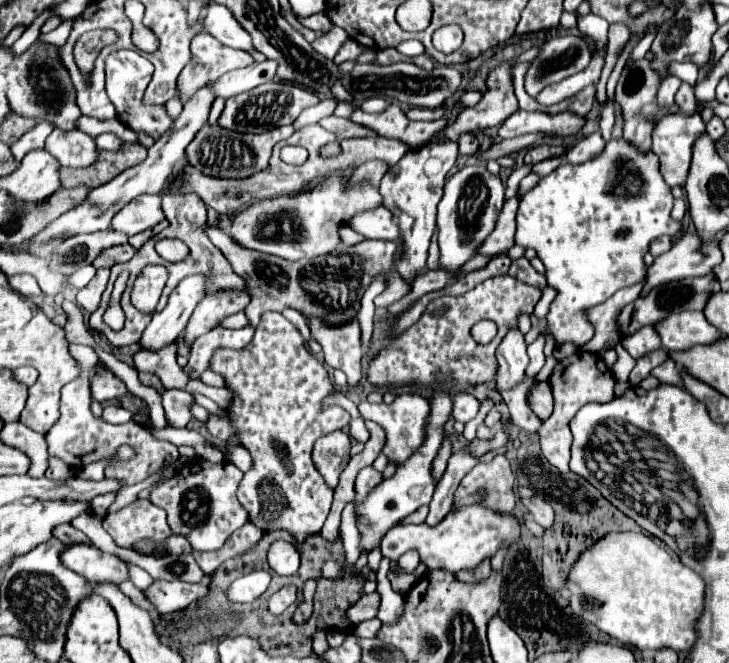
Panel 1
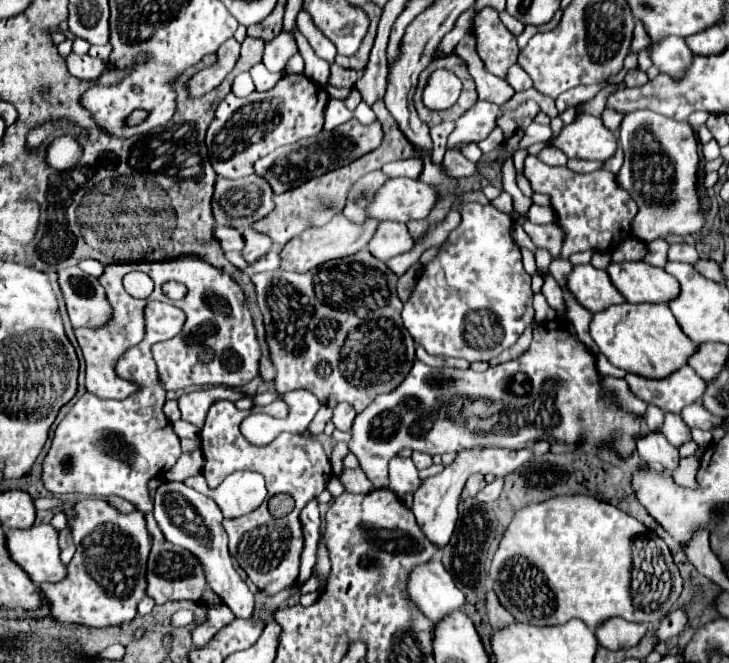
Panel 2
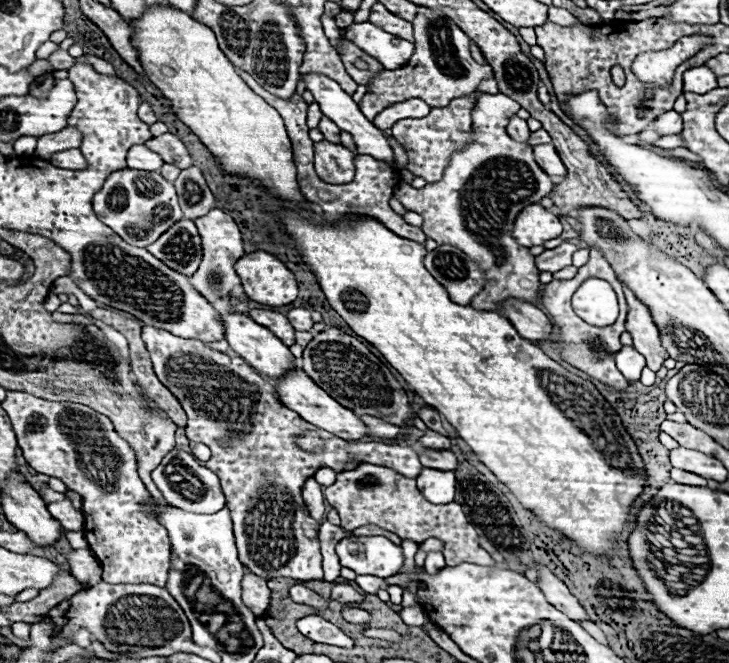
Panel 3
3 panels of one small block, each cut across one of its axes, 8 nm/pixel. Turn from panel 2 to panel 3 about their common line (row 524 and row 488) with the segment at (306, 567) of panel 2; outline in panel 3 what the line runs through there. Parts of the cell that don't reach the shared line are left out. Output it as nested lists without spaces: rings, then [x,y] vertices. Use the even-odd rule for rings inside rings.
[[[308,478],[302,486],[302,496],[304,496],[304,502],[306,502],[306,508],[310,512],[312,518],[316,520],[322,520],[324,518],[324,496],[322,496],[322,490],[320,490],[320,484],[314,480],[314,478]]]

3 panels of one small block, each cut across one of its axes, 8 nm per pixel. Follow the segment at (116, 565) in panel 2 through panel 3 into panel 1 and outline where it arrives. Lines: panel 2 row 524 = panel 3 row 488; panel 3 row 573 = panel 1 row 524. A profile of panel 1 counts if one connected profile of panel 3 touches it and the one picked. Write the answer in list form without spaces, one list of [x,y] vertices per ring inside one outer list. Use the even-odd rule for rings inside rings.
[[[136,500],[118,512],[106,514],[104,530],[114,538],[116,546],[128,550],[138,550],[138,542],[152,540],[156,558],[166,556],[164,540],[172,536],[166,512],[150,500]]]

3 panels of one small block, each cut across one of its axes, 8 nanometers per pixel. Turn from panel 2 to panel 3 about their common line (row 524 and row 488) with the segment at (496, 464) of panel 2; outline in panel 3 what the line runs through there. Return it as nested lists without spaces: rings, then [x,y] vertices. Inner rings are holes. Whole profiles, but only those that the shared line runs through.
[[[422,468],[418,474],[418,490],[434,504],[448,504],[456,494],[454,472],[436,472],[432,468]]]

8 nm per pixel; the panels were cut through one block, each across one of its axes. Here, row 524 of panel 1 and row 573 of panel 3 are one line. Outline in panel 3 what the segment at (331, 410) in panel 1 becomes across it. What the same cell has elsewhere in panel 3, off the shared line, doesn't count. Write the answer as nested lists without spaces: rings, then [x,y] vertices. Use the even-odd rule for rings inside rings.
[[[144,326],[142,338],[150,352],[156,376],[180,400],[182,408],[188,414],[188,426],[186,426],[188,440],[202,442],[212,450],[212,458],[206,462],[206,466],[220,476],[220,482],[226,494],[226,506],[234,522],[234,536],[236,536],[236,546],[240,552],[240,562],[246,568],[250,568],[254,574],[264,576],[266,580],[278,578],[278,576],[286,576],[294,580],[324,580],[320,542],[318,542],[320,522],[312,520],[300,494],[302,484],[308,476],[314,476],[320,468],[332,468],[340,472],[346,468],[350,460],[390,466],[392,470],[410,478],[416,478],[418,472],[422,470],[422,464],[416,452],[408,446],[382,444],[382,442],[344,442],[342,438],[332,436],[326,430],[322,430],[322,438],[326,440],[326,450],[322,454],[302,452],[292,442],[292,436],[296,436],[302,430],[318,432],[318,428],[302,420],[290,408],[284,408],[284,404],[280,404],[280,400],[276,398],[276,386],[266,382],[242,358],[216,352],[200,340],[178,338],[162,328]]]

